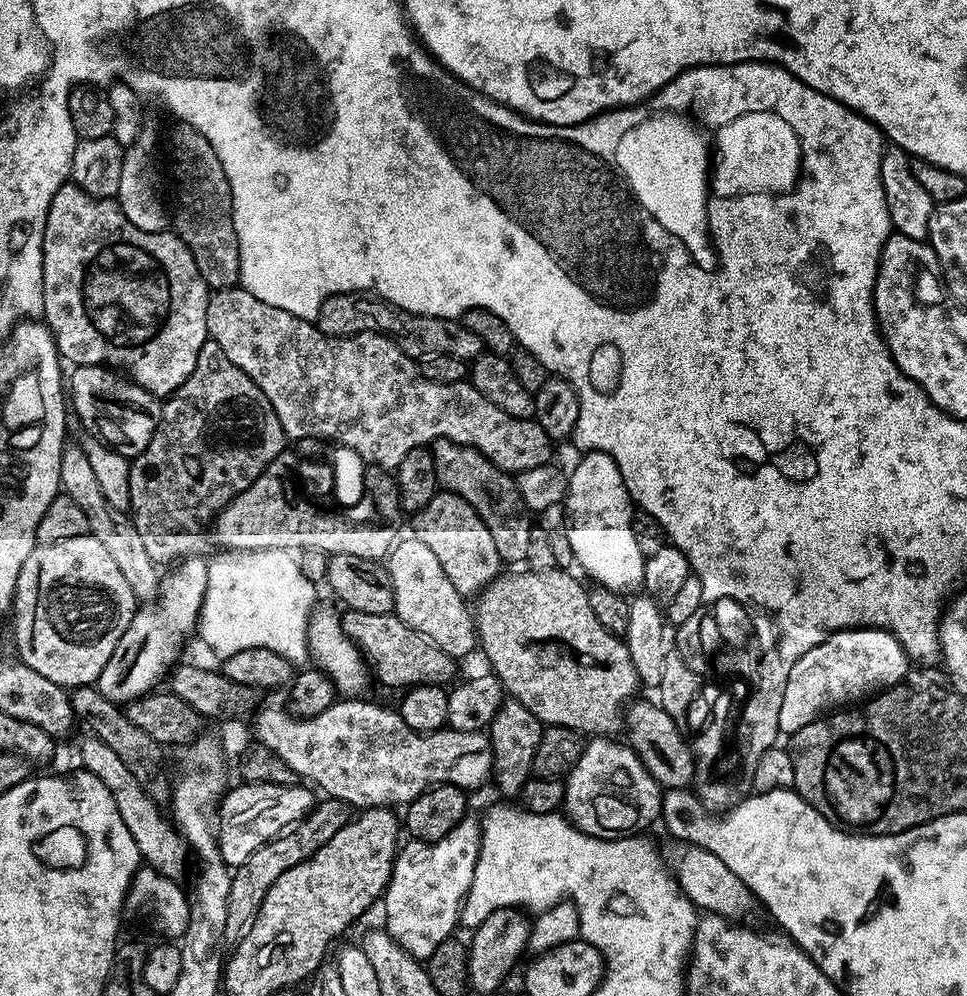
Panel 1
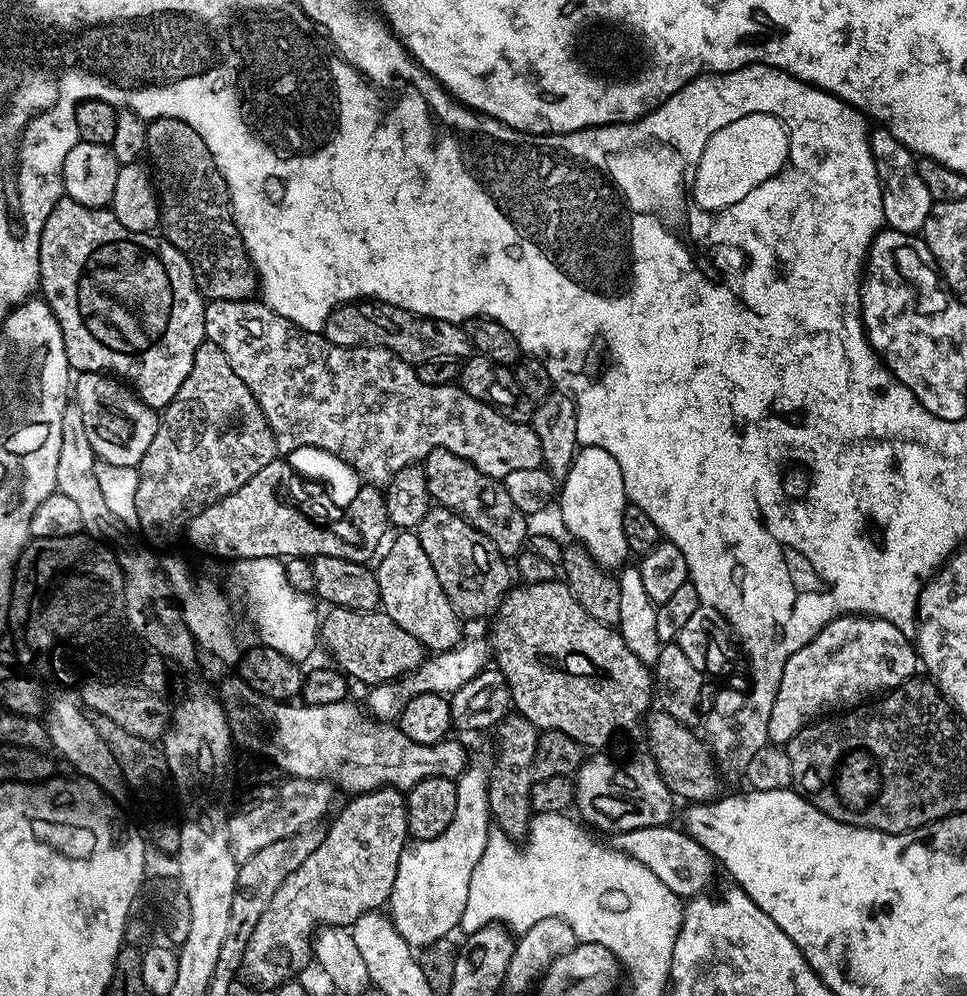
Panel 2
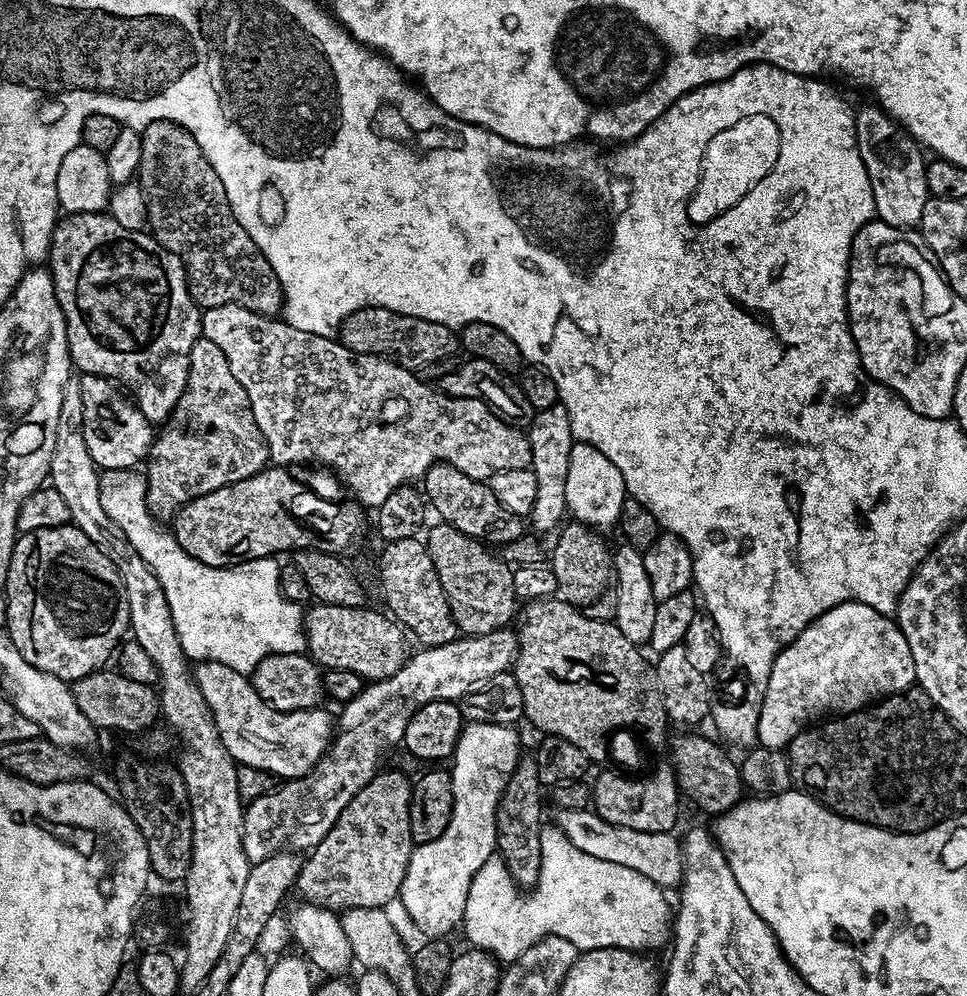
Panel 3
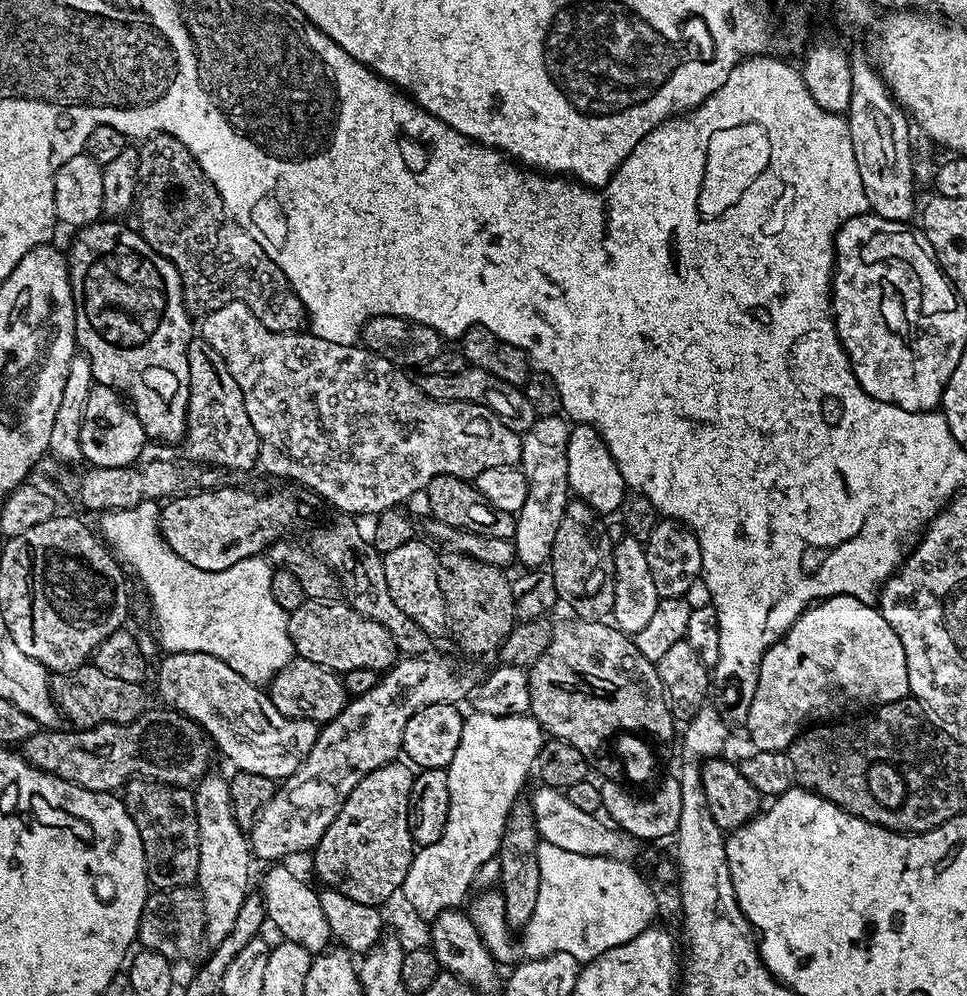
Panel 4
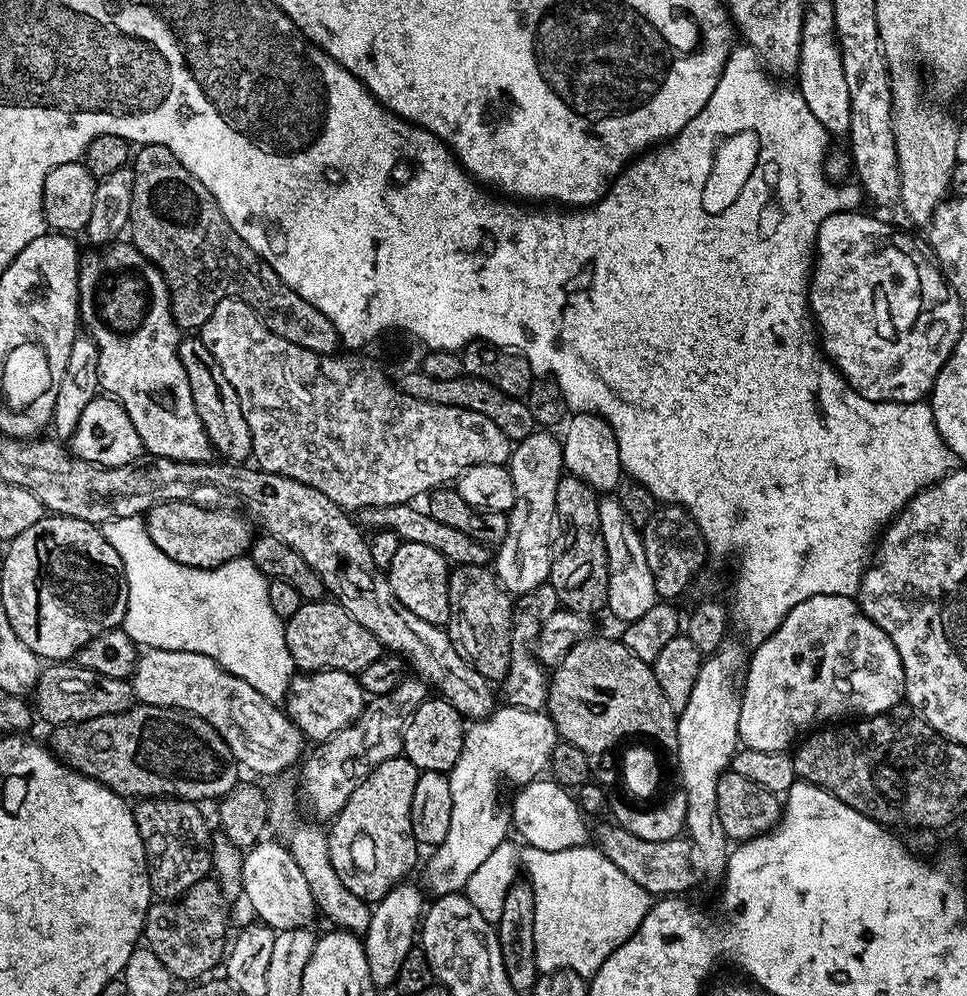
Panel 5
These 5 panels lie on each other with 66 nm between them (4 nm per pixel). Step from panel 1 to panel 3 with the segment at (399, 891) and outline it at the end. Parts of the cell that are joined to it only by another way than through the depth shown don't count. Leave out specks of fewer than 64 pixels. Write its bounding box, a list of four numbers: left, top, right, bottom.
[398,723,522,938]

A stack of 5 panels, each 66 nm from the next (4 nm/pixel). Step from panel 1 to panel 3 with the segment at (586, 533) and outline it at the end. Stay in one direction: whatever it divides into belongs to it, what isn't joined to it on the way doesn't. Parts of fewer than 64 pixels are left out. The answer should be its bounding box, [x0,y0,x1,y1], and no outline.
[566,442,625,530]

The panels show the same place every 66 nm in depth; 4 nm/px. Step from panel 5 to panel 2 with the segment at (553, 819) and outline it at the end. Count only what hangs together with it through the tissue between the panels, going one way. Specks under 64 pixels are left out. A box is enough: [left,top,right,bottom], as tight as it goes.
[610,827,714,898]

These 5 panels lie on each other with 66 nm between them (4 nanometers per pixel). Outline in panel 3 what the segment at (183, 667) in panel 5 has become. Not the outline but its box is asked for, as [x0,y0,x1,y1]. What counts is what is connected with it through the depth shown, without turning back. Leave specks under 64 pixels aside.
[194,660,334,778]

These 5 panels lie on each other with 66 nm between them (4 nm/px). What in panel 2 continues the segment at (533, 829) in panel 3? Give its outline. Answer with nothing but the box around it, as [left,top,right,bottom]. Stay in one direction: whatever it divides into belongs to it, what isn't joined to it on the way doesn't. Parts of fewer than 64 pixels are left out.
[488,714,538,841]

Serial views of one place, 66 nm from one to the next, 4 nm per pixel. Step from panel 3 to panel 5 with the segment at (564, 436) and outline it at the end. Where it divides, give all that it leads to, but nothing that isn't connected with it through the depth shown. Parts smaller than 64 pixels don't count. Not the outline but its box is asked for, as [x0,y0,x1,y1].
[494,430,563,596]

